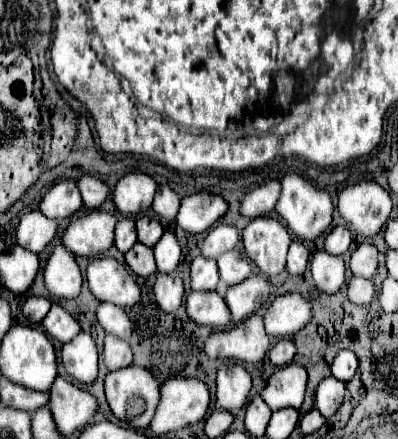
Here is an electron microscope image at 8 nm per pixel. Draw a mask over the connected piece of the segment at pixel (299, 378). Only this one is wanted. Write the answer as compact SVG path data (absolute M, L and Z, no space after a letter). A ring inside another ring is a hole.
M298 363L284 365L272 373L268 379L262 399L268 403L272 411L278 411L282 407L294 407L300 409L304 403L304 393L306 393L306 383L308 383L308 373L306 367Z

